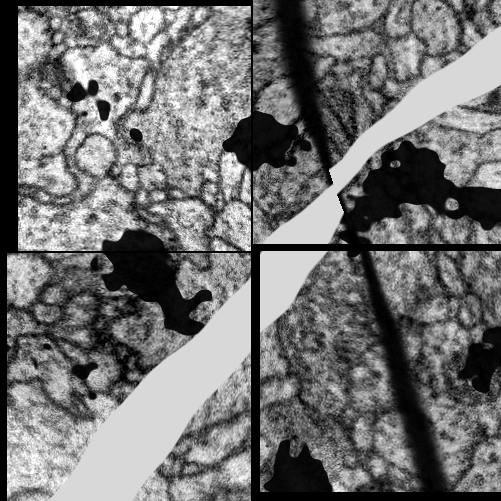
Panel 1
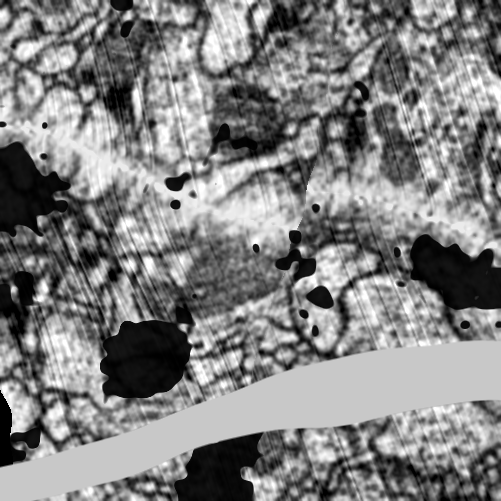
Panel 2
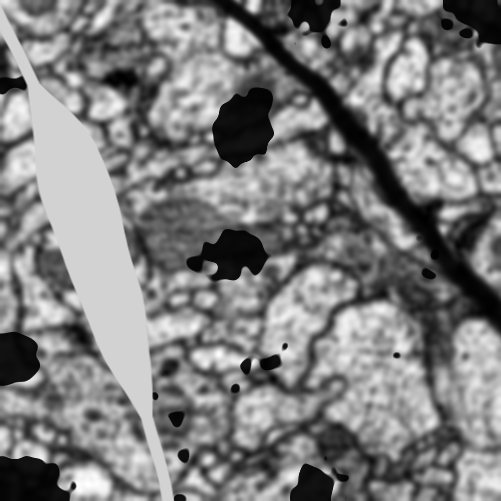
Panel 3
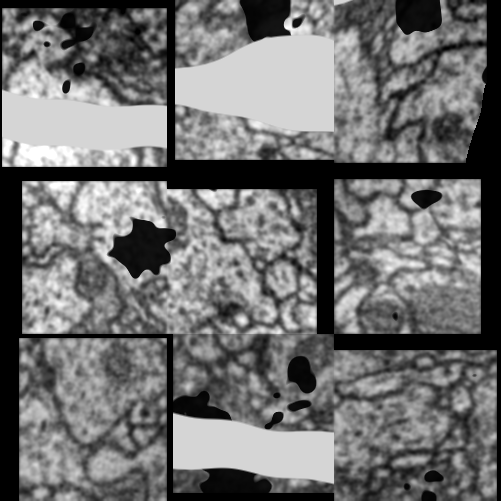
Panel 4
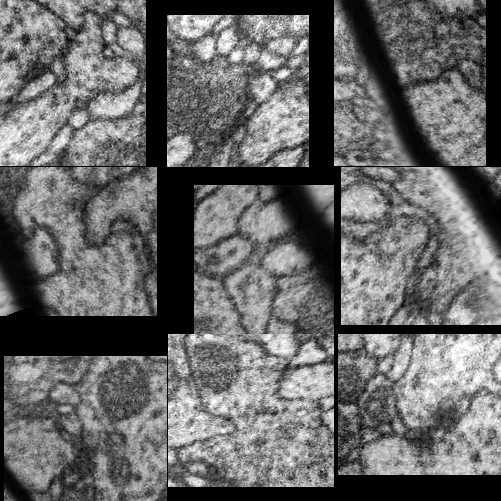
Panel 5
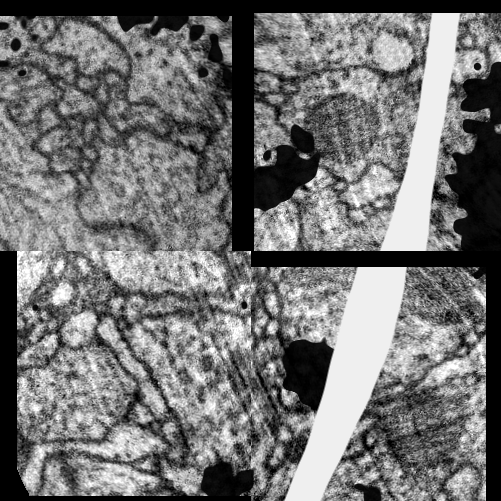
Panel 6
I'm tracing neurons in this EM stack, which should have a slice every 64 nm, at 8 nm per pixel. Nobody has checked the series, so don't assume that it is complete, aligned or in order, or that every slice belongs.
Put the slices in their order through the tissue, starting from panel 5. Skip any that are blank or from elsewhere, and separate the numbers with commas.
5, 1, 4, 3, 2, 6

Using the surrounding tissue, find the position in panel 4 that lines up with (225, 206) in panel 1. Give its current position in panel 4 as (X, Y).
(41, 186)

